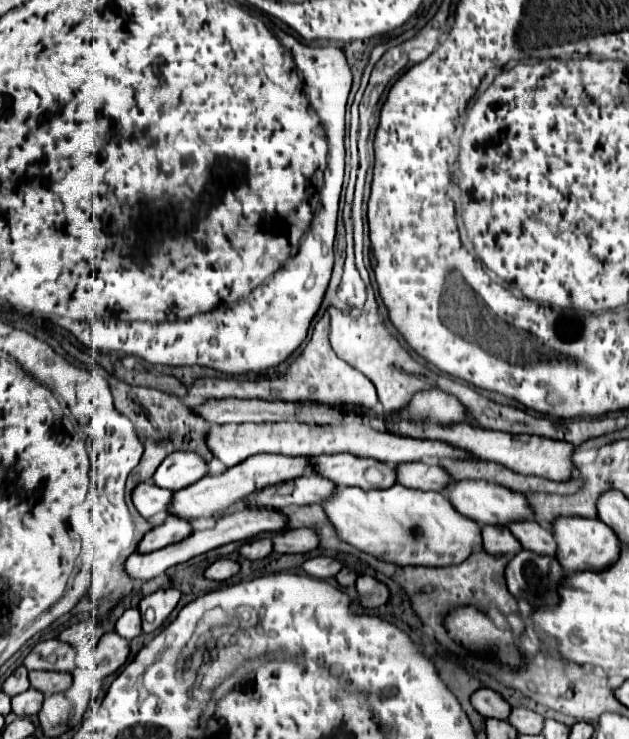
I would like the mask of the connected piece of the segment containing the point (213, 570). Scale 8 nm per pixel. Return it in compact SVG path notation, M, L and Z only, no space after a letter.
M218 559L214 561L206 571L204 571L204 577L210 579L210 581L226 581L230 579L232 575L236 575L240 569L240 565L236 561L228 561L228 559Z

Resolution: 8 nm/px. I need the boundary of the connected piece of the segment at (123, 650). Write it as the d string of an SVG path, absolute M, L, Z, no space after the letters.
M106 633L96 645L98 673L102 677L112 675L116 669L120 669L126 663L128 653L130 653L130 647L126 639L122 639L118 633Z

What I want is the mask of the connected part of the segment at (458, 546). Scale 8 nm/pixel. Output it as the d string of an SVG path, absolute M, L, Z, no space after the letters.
M402 485L390 489L362 491L358 487L338 487L336 493L322 501L326 519L336 537L380 561L424 567L442 567L462 563L474 545L480 545L480 525L464 519L436 491L416 491Z

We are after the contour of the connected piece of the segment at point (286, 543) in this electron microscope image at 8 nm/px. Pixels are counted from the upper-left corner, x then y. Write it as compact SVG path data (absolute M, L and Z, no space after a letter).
M286 529L272 537L276 553L306 553L318 547L318 537L312 529Z

